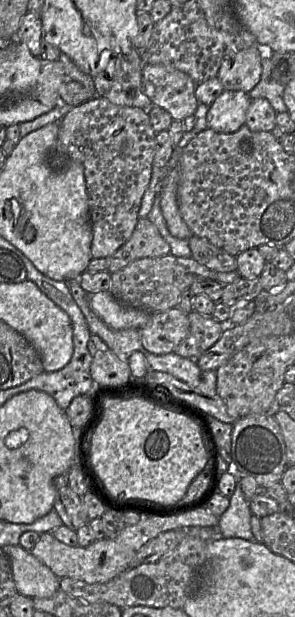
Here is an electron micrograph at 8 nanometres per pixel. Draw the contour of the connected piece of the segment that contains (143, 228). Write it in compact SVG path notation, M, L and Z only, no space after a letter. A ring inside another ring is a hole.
M148 217L139 218L129 240L114 254L107 257L107 271L112 274L135 260L166 256L170 251L170 245Z

